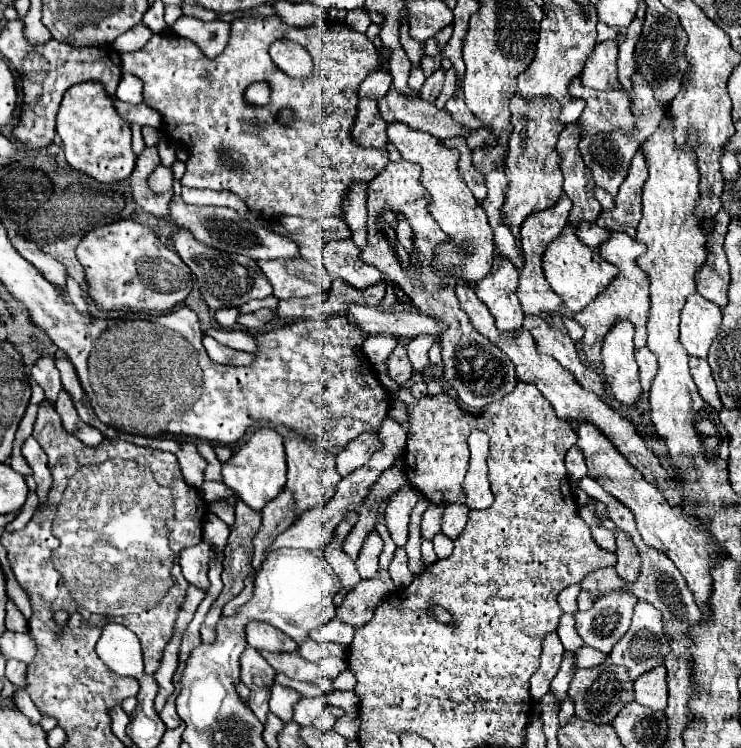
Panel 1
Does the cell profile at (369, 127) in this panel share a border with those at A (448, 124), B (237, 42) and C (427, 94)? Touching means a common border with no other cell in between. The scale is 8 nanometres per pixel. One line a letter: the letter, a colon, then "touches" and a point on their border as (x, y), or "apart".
A: touches (380, 114)
B: touches (355, 141)
C: apart

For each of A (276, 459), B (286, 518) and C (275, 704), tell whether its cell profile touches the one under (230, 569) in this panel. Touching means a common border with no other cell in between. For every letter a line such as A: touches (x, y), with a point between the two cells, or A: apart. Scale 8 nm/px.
A: touches (248, 505)
B: touches (252, 542)
C: apart

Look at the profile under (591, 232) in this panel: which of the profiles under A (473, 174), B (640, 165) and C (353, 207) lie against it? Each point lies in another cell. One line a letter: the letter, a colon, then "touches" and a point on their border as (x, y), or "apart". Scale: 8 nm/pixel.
A: apart
B: touches (603, 227)
C: apart

